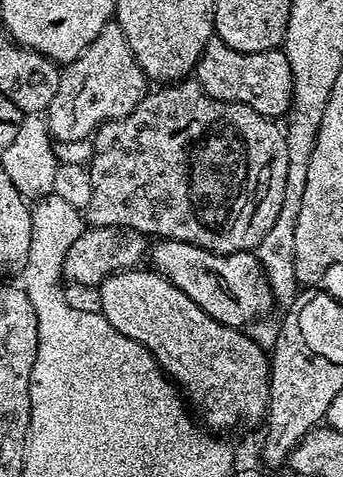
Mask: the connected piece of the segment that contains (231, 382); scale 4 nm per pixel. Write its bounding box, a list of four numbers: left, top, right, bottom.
[98,267,269,430]

